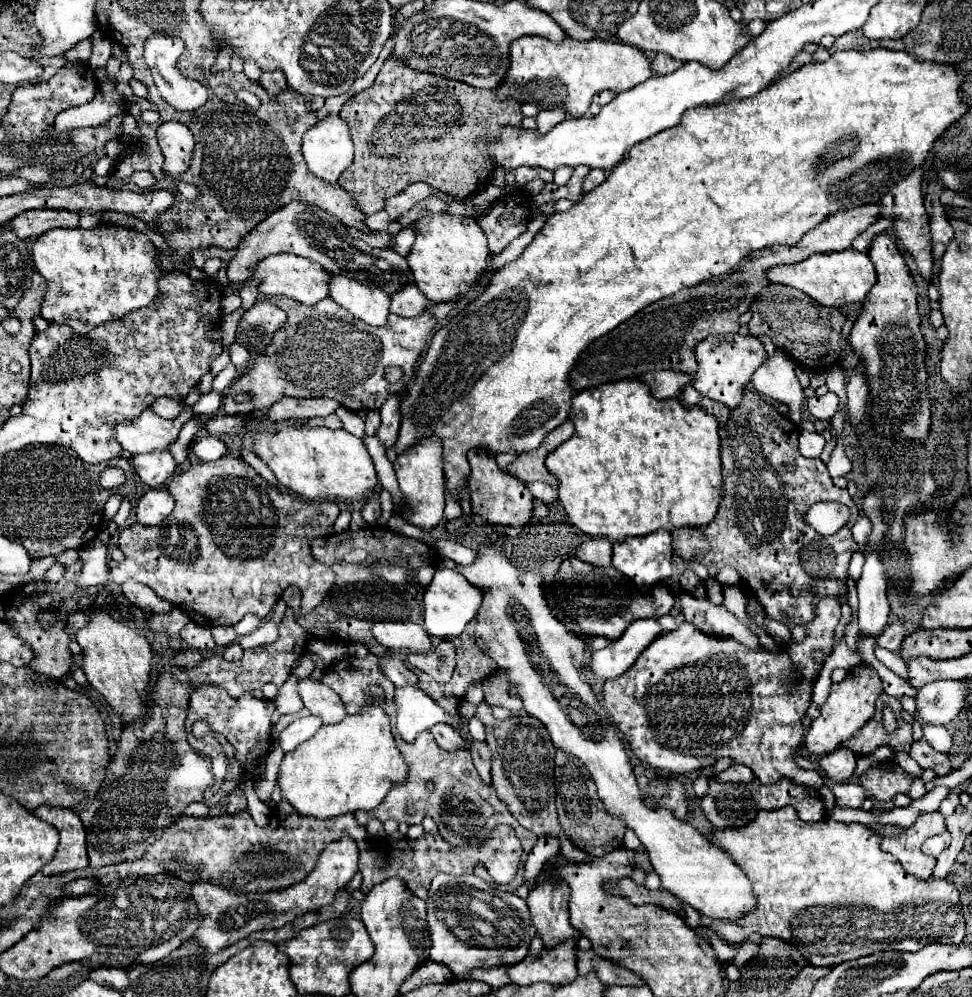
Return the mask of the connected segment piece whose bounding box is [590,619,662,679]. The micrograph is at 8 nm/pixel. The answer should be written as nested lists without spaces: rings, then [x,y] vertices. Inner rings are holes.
[[[656,619],[634,621],[620,639],[604,647],[602,651],[594,651],[592,655],[592,673],[600,679],[616,679],[626,673],[638,655],[662,635],[662,627]]]

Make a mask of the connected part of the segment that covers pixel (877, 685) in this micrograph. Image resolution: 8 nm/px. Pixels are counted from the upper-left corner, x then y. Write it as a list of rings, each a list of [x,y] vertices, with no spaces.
[[[862,663],[862,665],[852,667],[842,683],[832,683],[830,695],[820,707],[820,717],[812,721],[808,733],[804,735],[804,747],[812,755],[818,755],[818,757],[838,749],[842,741],[850,739],[856,731],[860,731],[862,725],[868,723],[868,719],[874,713],[874,703],[880,693],[882,693],[882,681],[870,665]]]

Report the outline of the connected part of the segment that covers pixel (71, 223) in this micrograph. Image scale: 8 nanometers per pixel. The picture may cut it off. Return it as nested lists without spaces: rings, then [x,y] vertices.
[[[34,209],[32,213],[22,213],[16,217],[16,221],[8,223],[8,227],[12,227],[20,239],[38,237],[50,229],[78,227],[78,215],[56,209]]]

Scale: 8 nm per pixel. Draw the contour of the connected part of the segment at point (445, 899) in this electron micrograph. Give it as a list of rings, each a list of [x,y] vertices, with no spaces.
[[[436,875],[426,903],[432,937],[430,959],[446,965],[458,979],[468,977],[478,967],[500,967],[522,961],[528,955],[532,937],[536,937],[526,901],[516,893],[490,887],[476,875]]]

